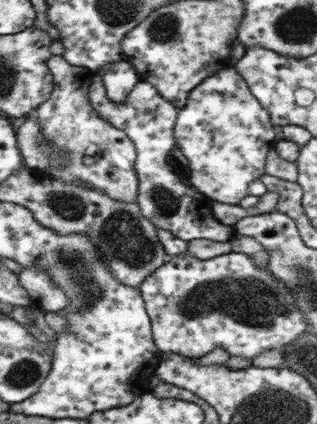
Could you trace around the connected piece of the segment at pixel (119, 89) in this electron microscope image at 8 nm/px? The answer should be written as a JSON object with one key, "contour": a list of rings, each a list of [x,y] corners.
{"contour":[[[124,59],[114,62],[113,66],[104,70],[100,76],[108,98],[116,103],[124,101],[126,94],[139,80],[134,67]]]}

